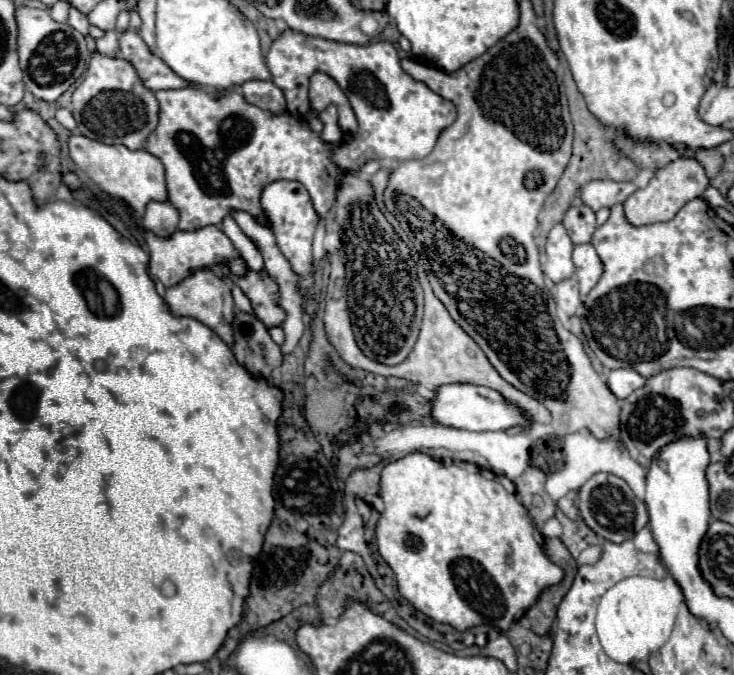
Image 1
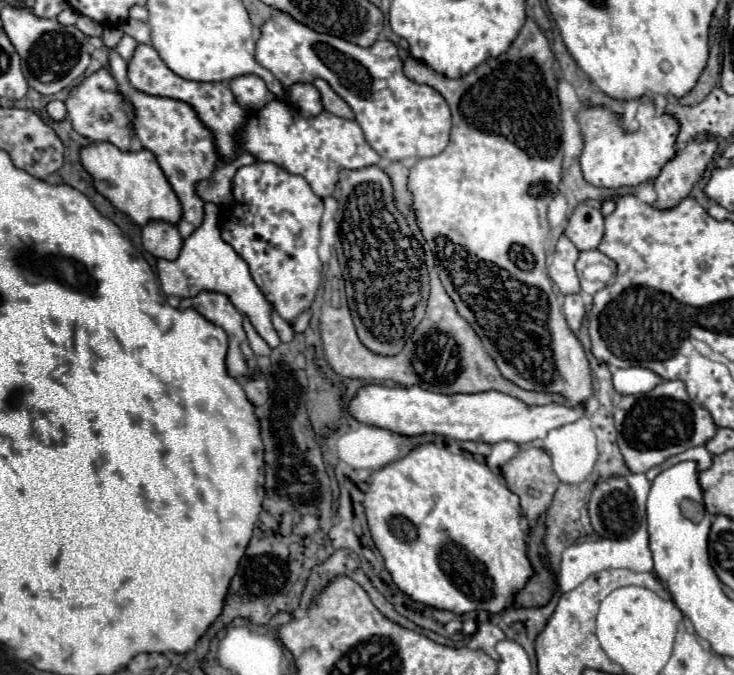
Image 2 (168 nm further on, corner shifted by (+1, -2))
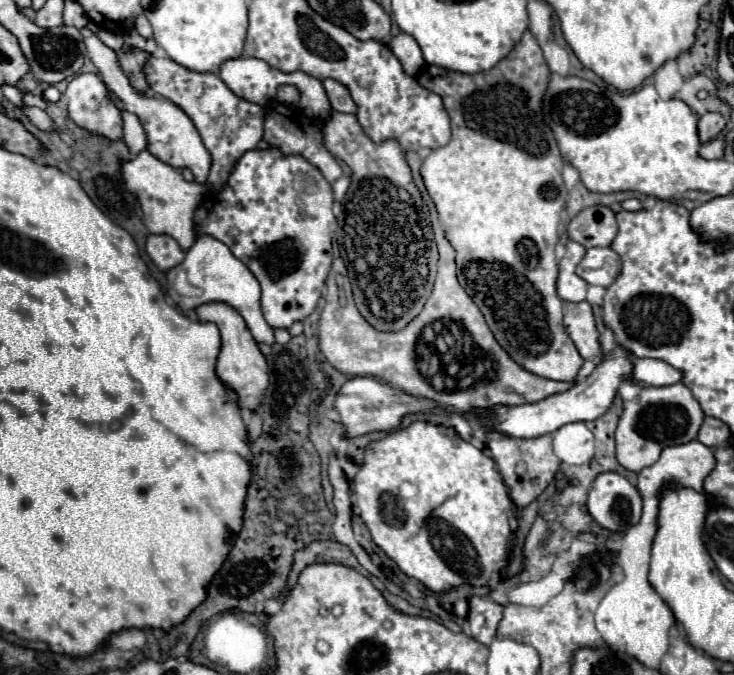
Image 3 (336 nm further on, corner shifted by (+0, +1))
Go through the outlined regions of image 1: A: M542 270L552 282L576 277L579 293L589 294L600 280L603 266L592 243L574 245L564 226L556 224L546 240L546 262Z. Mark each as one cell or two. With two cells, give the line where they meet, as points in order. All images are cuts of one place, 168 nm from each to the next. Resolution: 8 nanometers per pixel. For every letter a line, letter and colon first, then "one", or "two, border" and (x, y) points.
A: two, border (575, 245), (571, 253), (571, 260), (575, 267), (575, 276)

